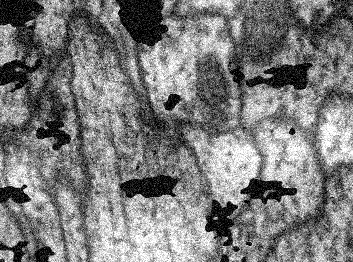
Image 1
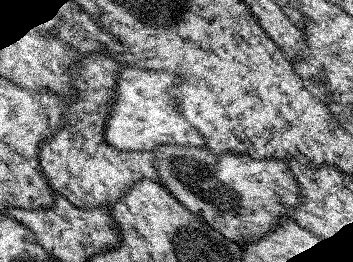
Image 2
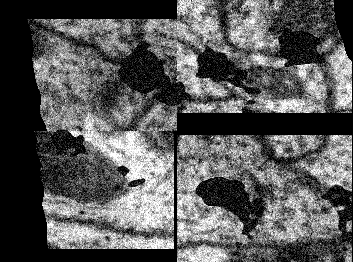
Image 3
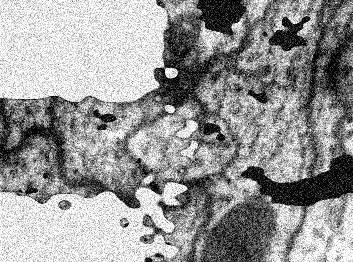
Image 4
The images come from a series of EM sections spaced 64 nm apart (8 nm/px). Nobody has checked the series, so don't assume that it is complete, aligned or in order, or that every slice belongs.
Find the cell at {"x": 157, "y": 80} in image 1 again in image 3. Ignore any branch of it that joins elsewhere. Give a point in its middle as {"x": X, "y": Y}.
{"x": 292, "y": 97}

